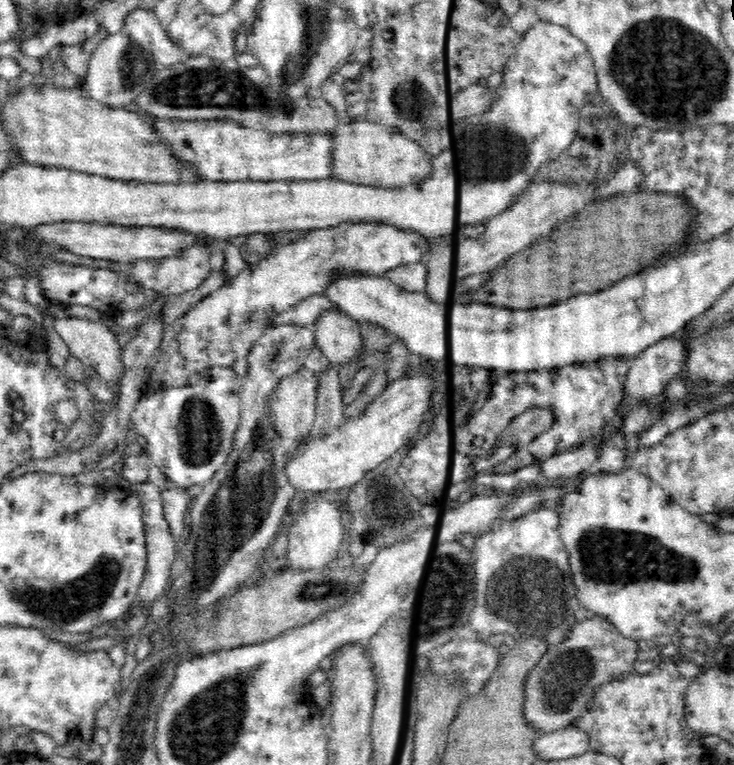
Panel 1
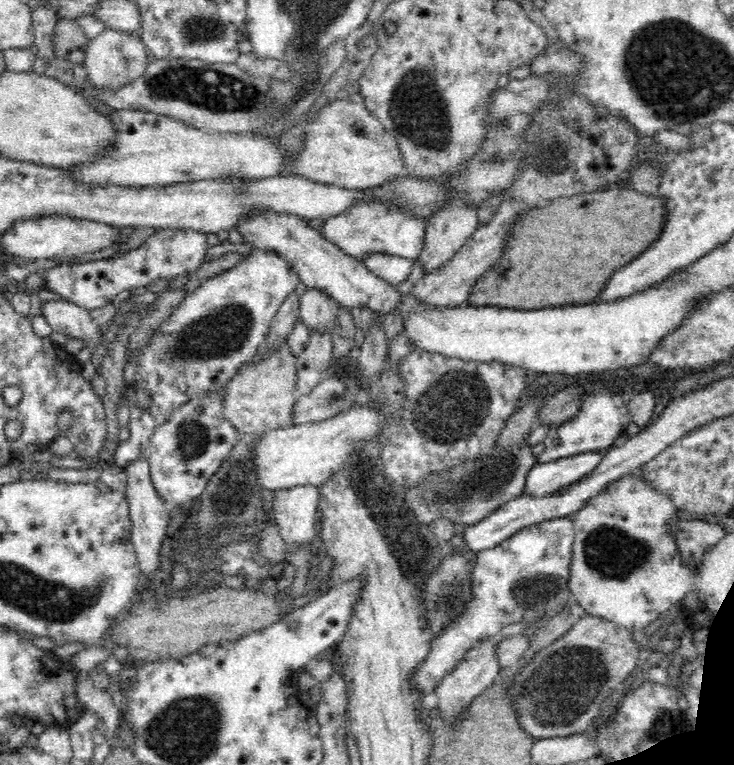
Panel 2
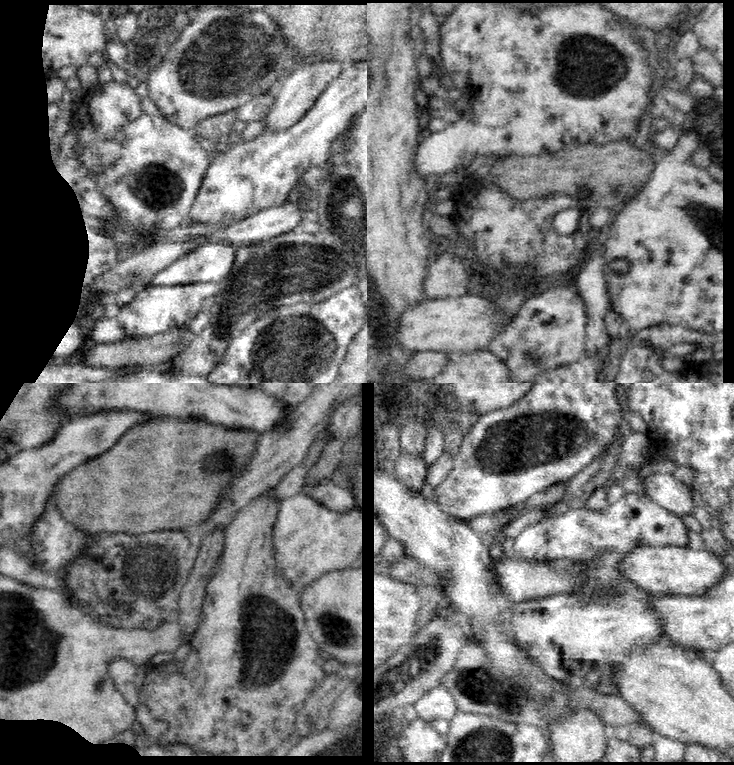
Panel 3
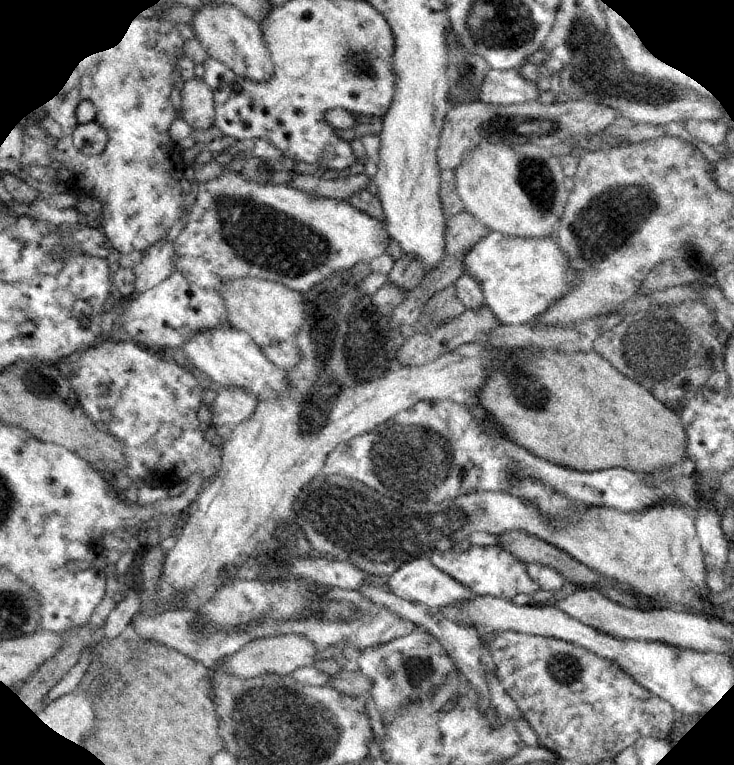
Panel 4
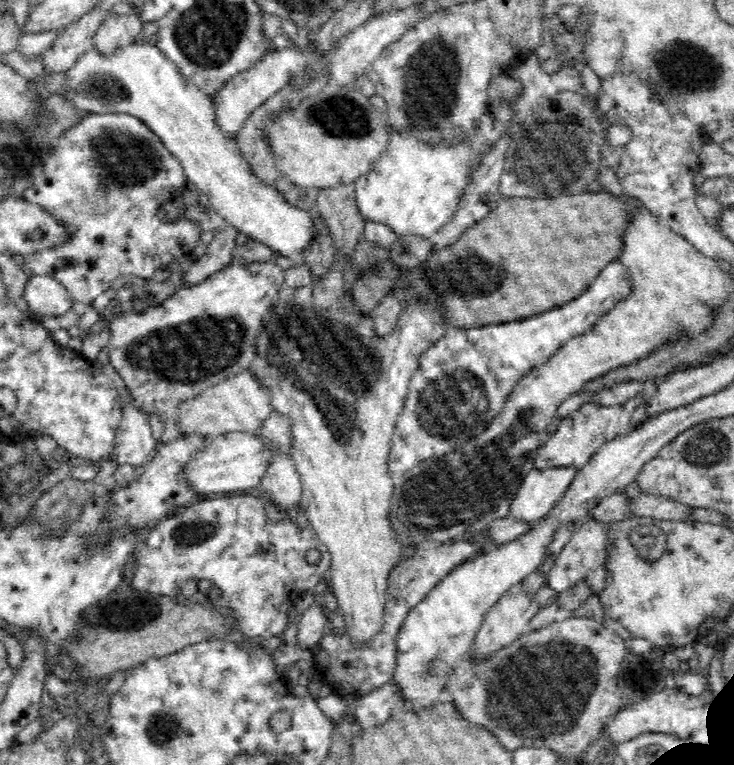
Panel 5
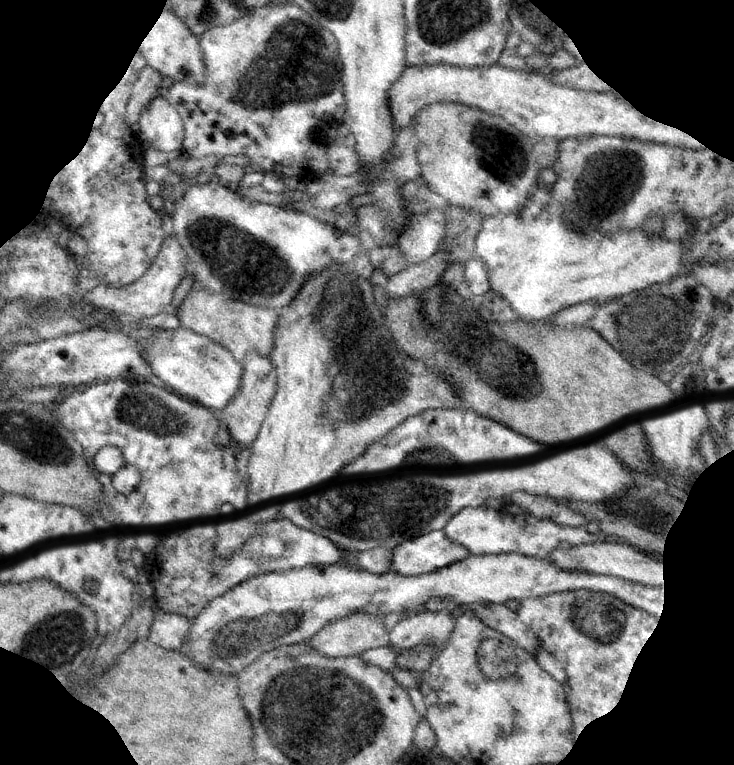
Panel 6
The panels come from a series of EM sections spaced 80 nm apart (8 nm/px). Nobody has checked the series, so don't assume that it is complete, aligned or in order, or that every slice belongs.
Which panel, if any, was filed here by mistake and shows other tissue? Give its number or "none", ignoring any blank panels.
none

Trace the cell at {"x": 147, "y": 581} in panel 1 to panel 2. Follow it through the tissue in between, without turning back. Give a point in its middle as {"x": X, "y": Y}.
{"x": 150, "y": 515}

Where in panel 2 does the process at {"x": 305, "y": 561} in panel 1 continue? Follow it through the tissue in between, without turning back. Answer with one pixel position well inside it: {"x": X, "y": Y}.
{"x": 296, "y": 509}

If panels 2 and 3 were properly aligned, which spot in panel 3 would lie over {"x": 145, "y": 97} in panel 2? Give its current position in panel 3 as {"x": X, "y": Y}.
{"x": 554, "y": 692}

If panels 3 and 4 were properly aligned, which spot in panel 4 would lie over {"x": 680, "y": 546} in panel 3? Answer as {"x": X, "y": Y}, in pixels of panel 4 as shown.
{"x": 220, "y": 66}

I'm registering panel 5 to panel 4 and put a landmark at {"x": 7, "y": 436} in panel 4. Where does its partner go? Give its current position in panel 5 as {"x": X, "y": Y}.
{"x": 147, "y": 672}

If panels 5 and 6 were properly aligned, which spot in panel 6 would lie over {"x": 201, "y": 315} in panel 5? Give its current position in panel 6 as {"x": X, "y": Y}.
{"x": 275, "y": 240}

